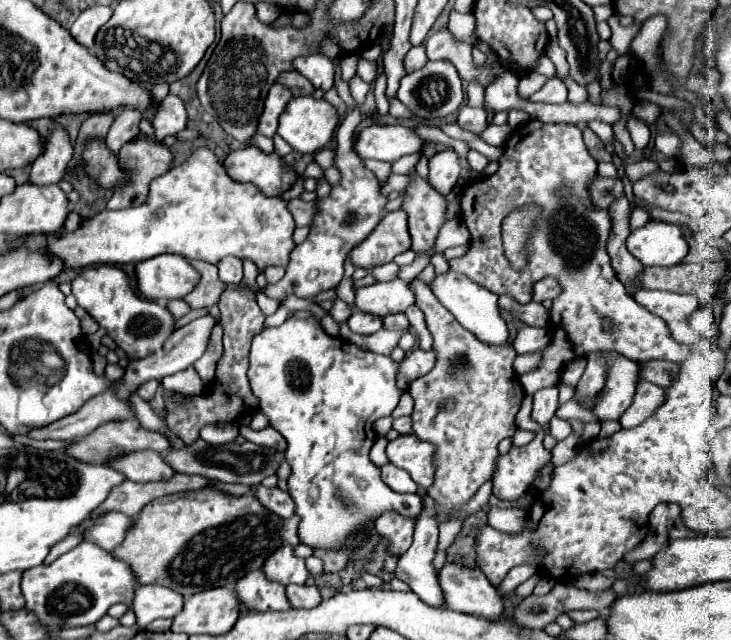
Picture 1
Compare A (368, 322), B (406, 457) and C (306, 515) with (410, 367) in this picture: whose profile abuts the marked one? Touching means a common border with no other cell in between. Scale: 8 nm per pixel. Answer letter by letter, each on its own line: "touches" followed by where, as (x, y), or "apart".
A: apart
B: apart
C: touches (395, 379)

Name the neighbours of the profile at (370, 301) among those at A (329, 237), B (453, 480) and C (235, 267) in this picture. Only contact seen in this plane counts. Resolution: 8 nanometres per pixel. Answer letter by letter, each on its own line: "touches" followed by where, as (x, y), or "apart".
A: apart
B: touches (413, 292)
C: apart

